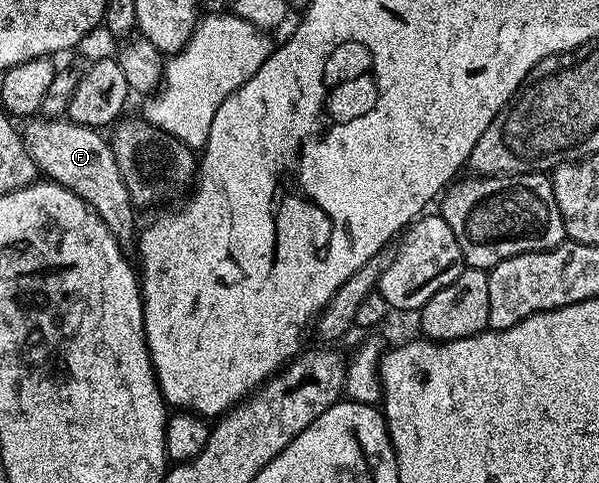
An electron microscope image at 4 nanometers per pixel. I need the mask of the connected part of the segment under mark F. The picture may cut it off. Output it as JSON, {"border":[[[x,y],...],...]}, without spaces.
{"border":[[[32,119],[25,125],[28,126],[22,129],[24,146],[30,159],[34,159],[37,170],[47,180],[74,191],[74,195],[82,198],[99,215],[102,223],[106,223],[117,241],[131,242],[138,233],[138,209],[130,199],[130,191],[126,191],[126,183],[122,179],[122,171],[118,171],[118,159],[114,159],[109,138],[101,130],[75,125],[67,119]]]}

